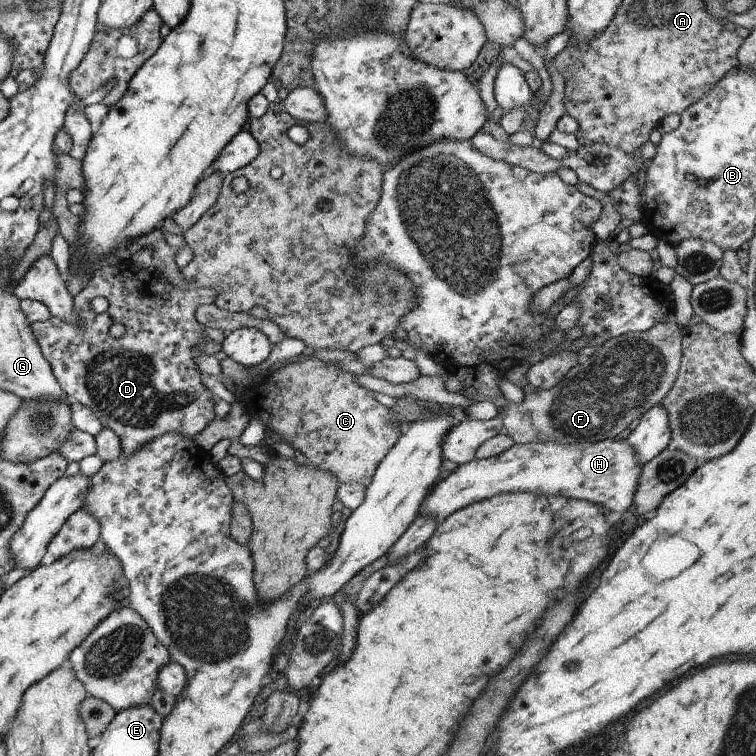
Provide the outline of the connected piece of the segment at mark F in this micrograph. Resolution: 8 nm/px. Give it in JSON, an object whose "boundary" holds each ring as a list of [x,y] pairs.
{"boundary":[[[672,315],[665,322],[651,326],[643,332],[631,331],[619,336],[608,338],[590,356],[581,356],[579,361],[569,369],[569,372],[551,388],[541,390],[531,388],[527,384],[525,374],[530,367],[528,363],[511,368],[505,378],[523,391],[524,397],[520,404],[509,403],[499,409],[502,431],[513,444],[547,441],[559,444],[575,444],[597,442],[603,439],[615,438],[625,430],[630,422],[637,422],[643,412],[660,404],[662,398],[669,392],[679,364],[681,364],[681,331]]]}

